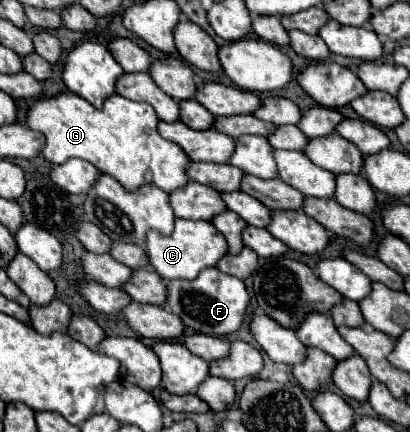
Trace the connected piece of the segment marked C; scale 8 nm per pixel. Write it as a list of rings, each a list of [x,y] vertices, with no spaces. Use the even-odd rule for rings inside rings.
[[[176,219],[172,235],[162,235],[154,229],[146,233],[146,253],[150,259],[150,265],[160,277],[166,279],[194,279],[204,267],[214,267],[216,261],[226,255],[226,241],[218,231],[214,231],[214,225],[210,221],[188,221],[188,219]]]

